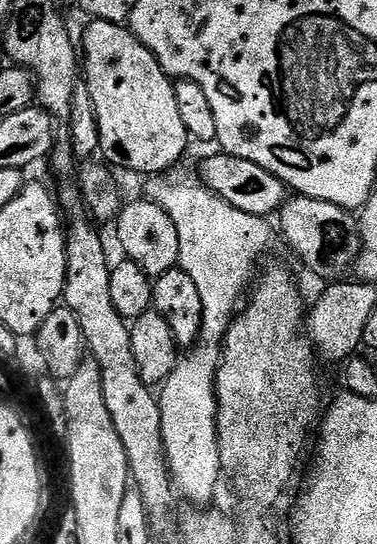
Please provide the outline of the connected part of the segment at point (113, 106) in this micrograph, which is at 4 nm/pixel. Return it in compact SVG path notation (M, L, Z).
M94 19L88 23L85 49L83 45L83 83L91 91L91 103L95 103L101 140L100 156L105 156L104 160L110 166L118 165L133 173L167 172L184 155L185 148L191 145L189 132L187 127L183 127L183 119L179 115L179 103L175 103L174 82L132 29L124 24Z

